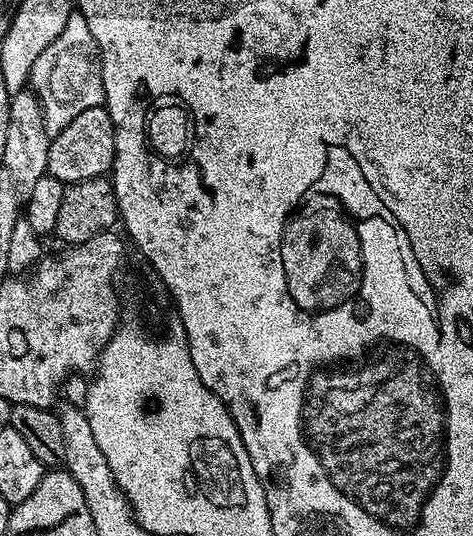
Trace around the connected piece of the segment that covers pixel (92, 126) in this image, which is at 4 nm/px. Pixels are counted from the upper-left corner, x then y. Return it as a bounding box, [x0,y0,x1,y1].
[46,105,116,184]

